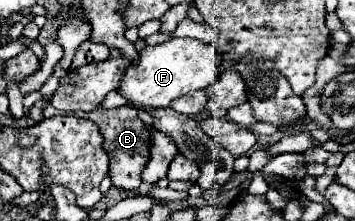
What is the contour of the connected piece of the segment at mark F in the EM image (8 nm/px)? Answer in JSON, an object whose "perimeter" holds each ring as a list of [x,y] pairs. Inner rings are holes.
{"perimeter":[[[171,37],[169,41],[147,47],[141,55],[137,65],[129,65],[123,69],[123,77],[119,81],[117,93],[127,99],[127,105],[135,109],[165,109],[175,101],[177,97],[195,91],[195,89],[205,89],[213,85],[219,77],[219,63],[221,57],[219,53],[197,41],[197,39],[175,39]]]}

